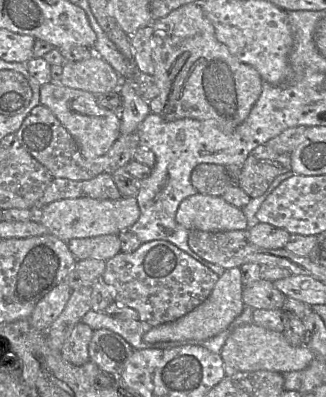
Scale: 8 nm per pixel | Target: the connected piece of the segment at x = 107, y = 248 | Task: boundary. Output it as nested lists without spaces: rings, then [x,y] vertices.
[[[117,234],[75,238],[69,240],[67,245],[77,260],[100,259],[107,261],[122,252]]]

